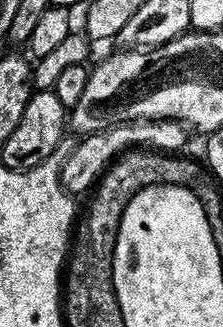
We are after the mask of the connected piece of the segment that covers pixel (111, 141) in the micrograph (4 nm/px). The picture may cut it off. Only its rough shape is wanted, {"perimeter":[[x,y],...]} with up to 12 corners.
{"perimeter":[[141,120],[87,133],[60,171],[65,192],[87,193],[137,146],[176,154],[189,129]]}

